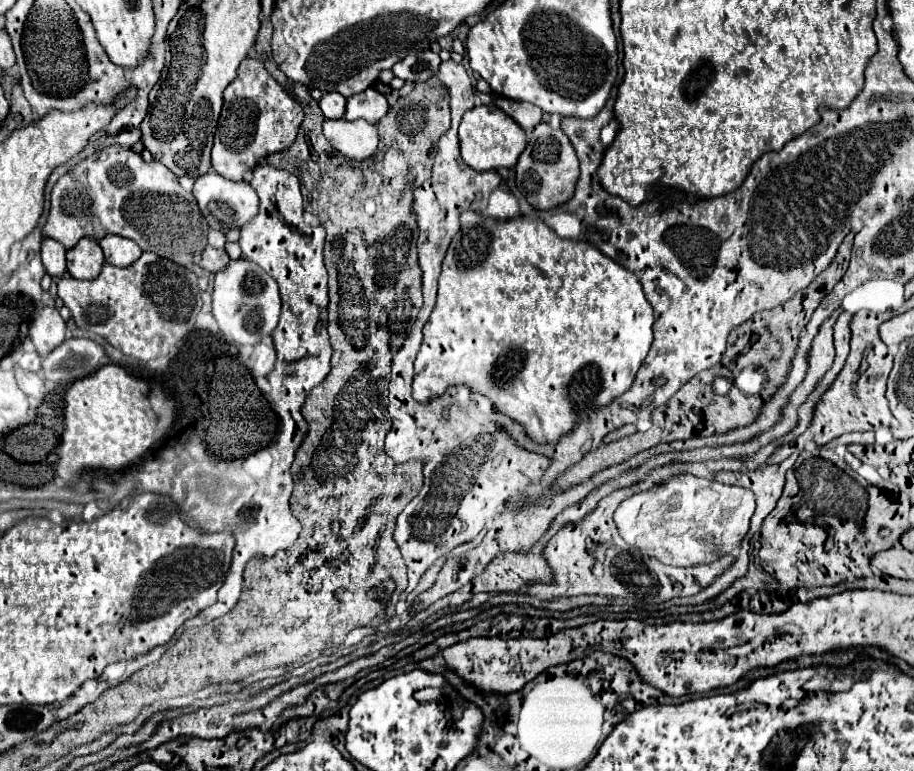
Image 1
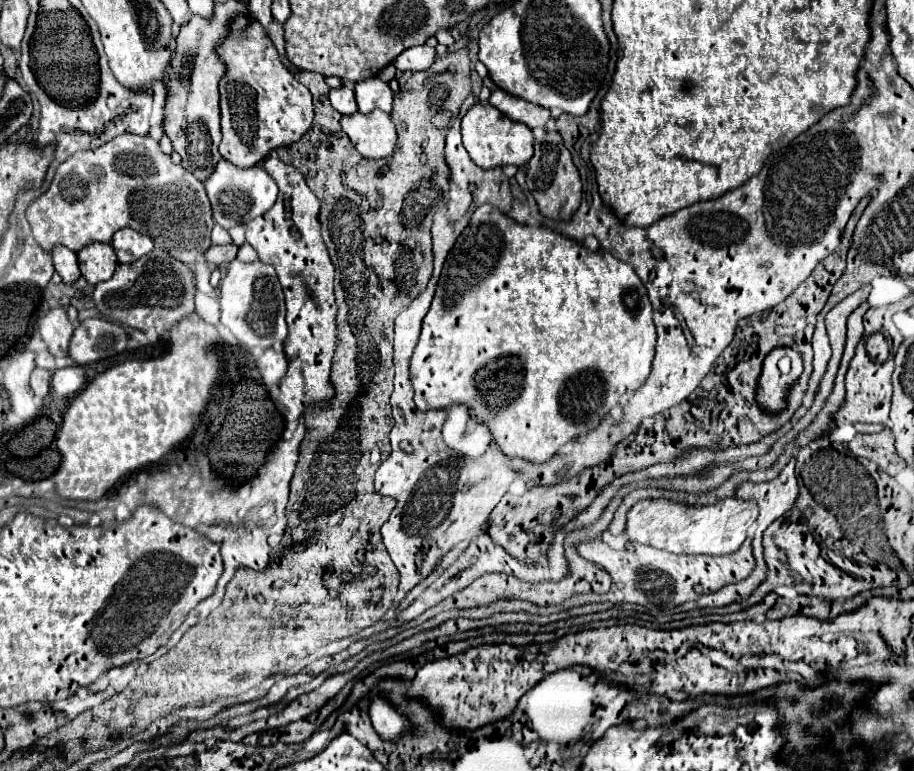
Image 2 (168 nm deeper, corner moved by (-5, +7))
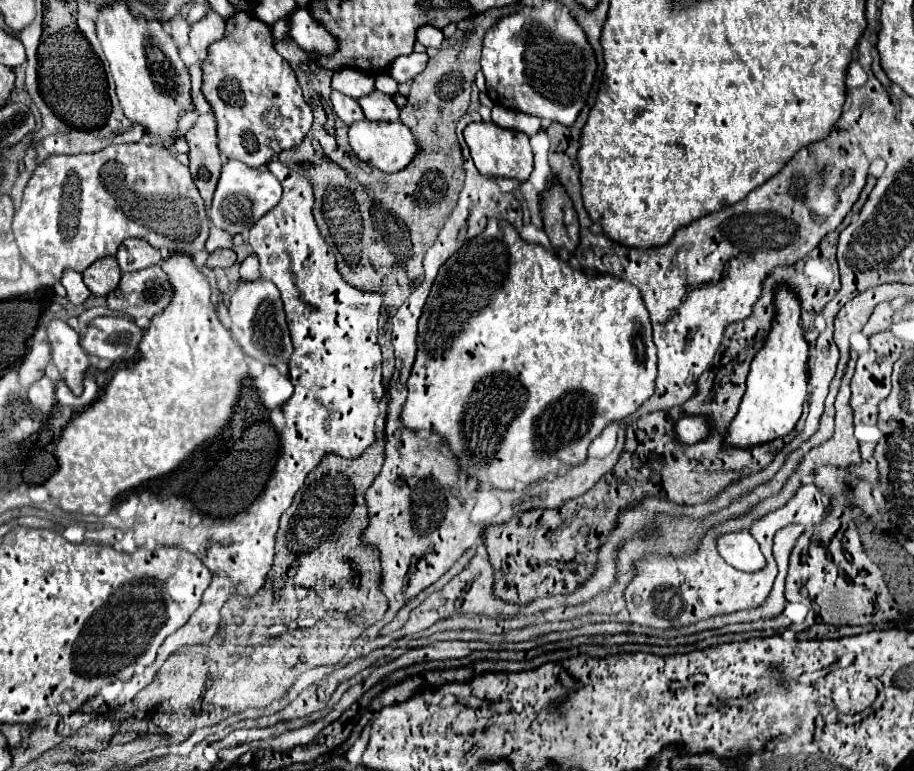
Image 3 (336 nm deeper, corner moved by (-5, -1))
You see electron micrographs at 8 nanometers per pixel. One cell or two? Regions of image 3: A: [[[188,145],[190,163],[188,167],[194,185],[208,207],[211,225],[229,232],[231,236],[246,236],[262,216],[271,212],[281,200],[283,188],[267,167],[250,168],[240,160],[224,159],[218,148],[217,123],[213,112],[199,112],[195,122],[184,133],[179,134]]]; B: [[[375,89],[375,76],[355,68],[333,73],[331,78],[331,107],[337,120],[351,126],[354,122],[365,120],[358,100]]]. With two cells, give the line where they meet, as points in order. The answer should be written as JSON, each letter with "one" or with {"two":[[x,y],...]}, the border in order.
{"A":{"two":[[224,159],[216,184],[208,208]]},"B":{"two":[[333,91],[345,93],[357,100]]}}

